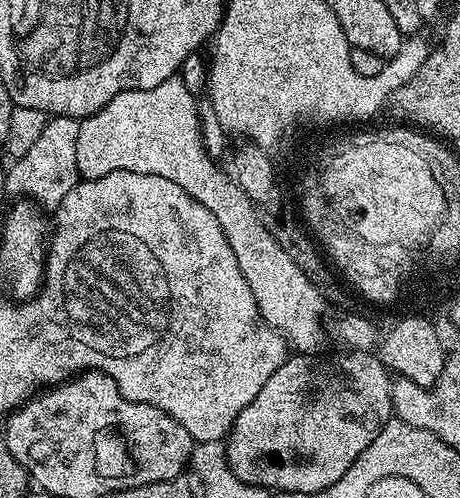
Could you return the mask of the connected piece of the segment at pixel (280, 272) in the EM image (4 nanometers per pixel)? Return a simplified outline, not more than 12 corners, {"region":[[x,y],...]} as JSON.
{"region":[[179,75],[80,120],[81,179],[151,173],[220,223],[262,320],[314,350],[325,299],[201,141]]}

